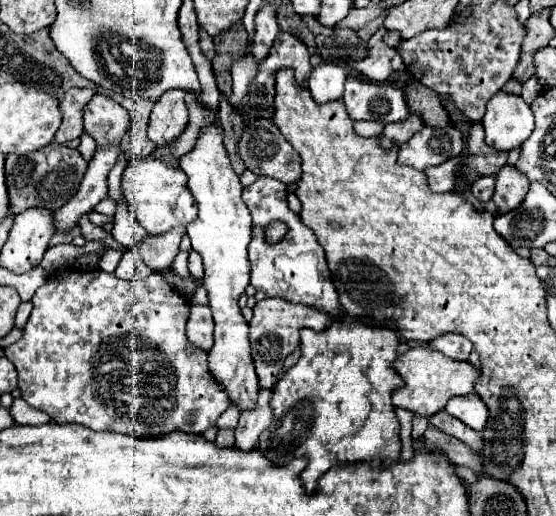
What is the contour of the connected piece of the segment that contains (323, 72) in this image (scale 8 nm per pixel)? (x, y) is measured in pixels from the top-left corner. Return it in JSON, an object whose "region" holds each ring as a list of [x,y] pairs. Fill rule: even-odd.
{"region":[[[322,63],[316,69],[312,69],[308,77],[308,91],[318,105],[338,101],[344,93],[344,81],[346,71],[340,65]]]}

